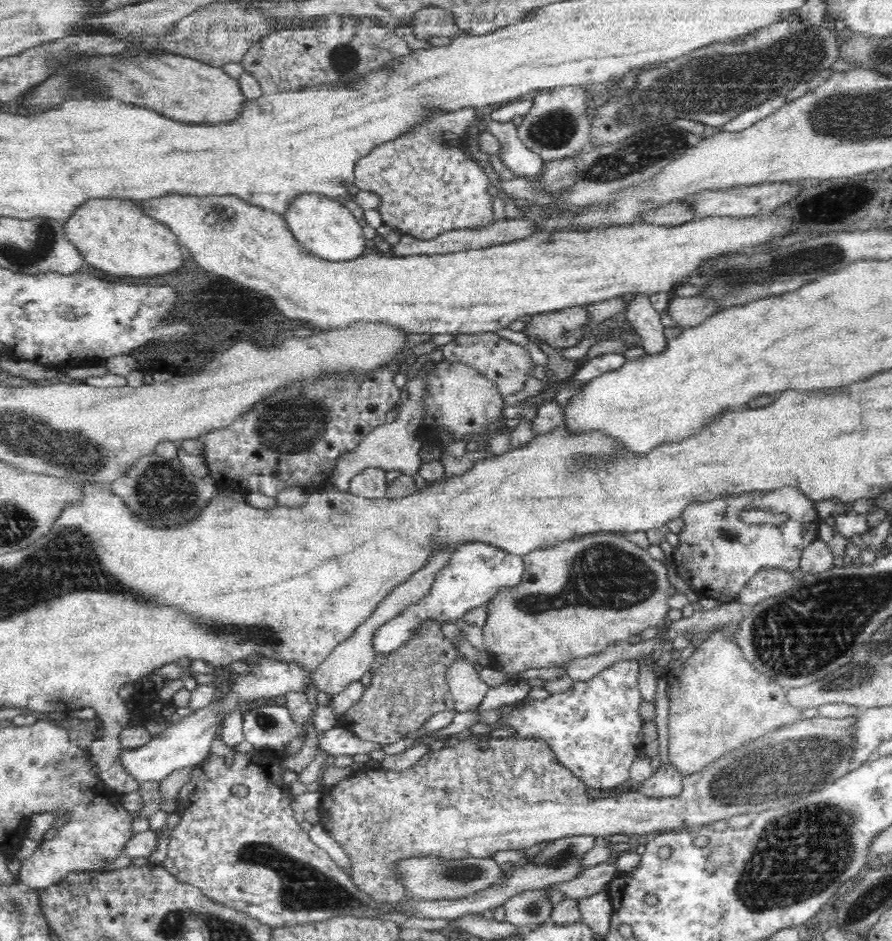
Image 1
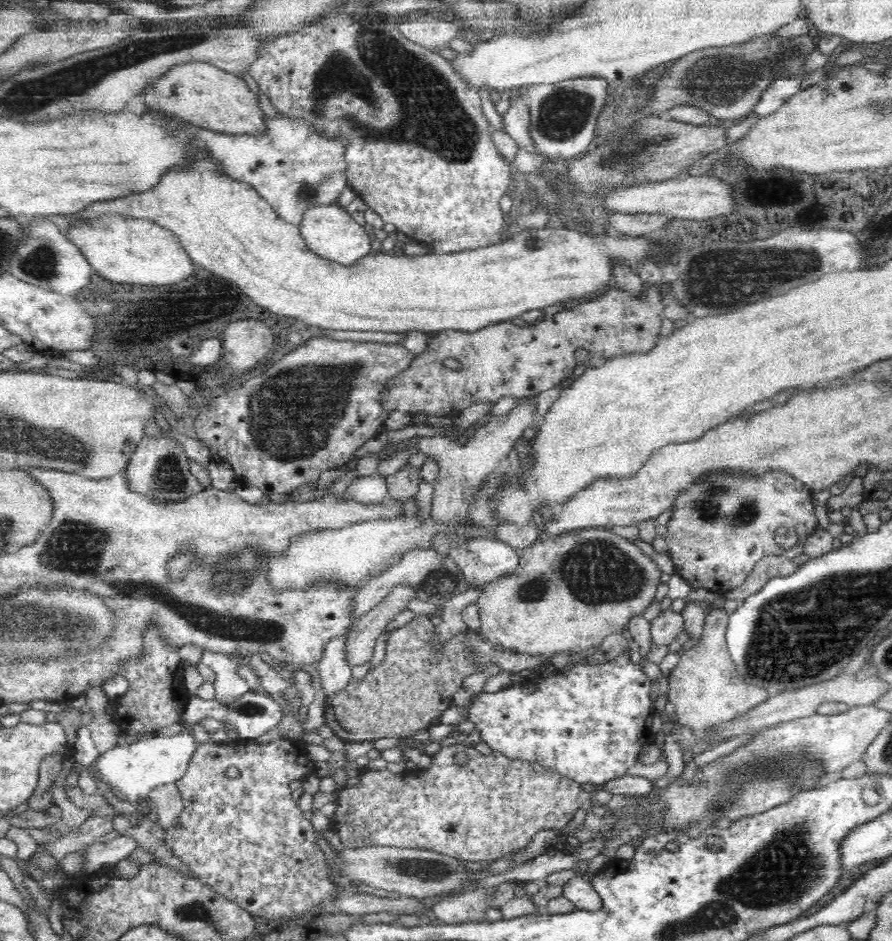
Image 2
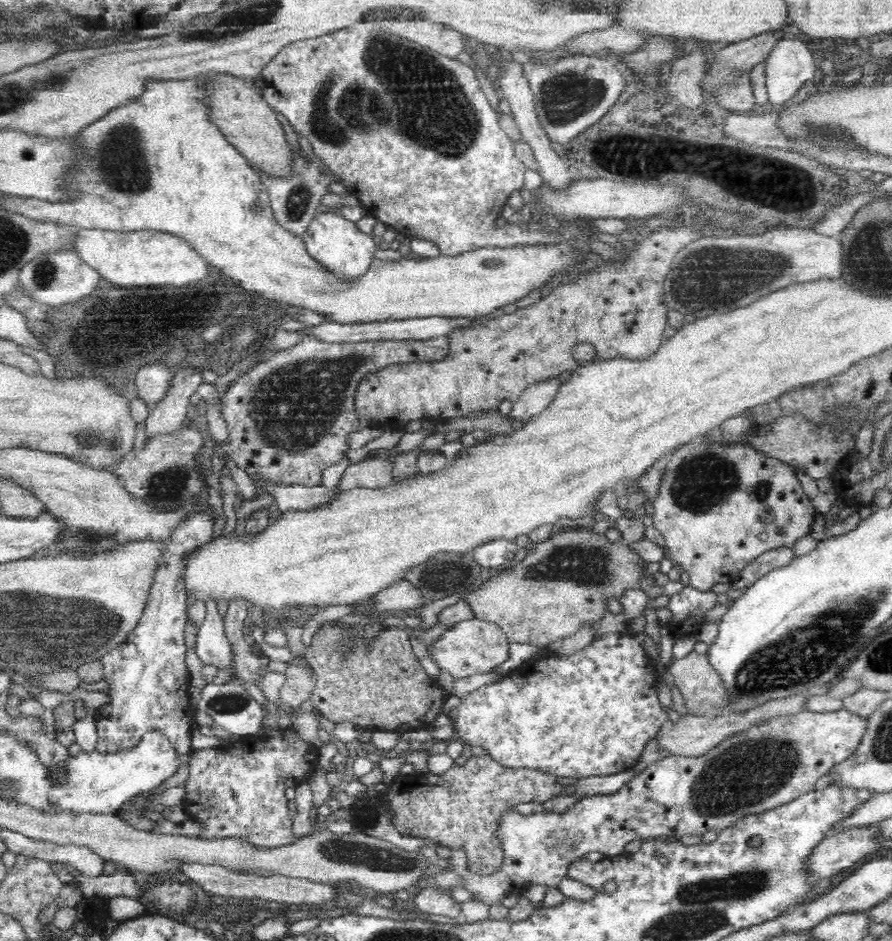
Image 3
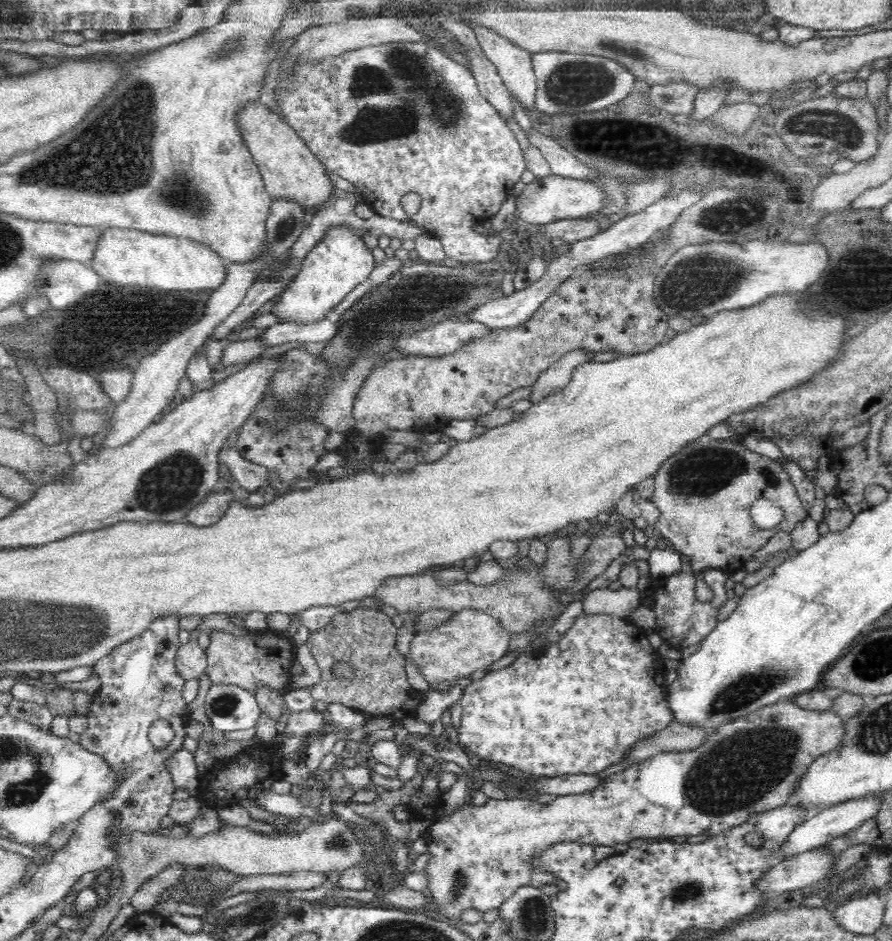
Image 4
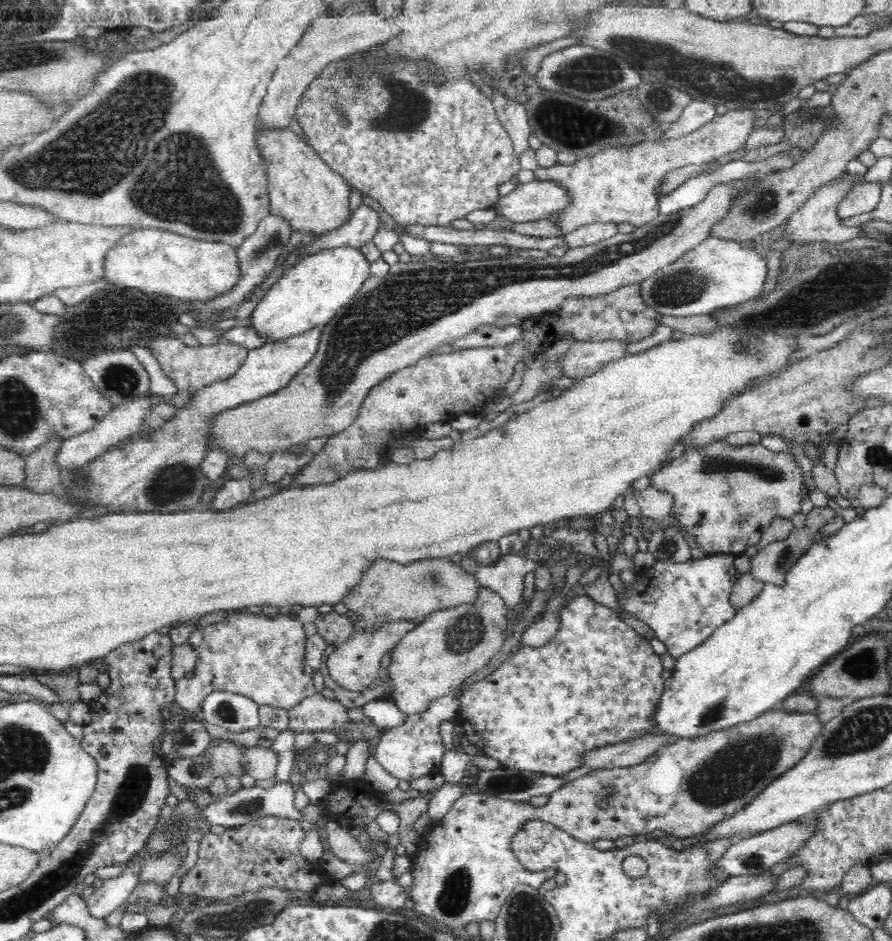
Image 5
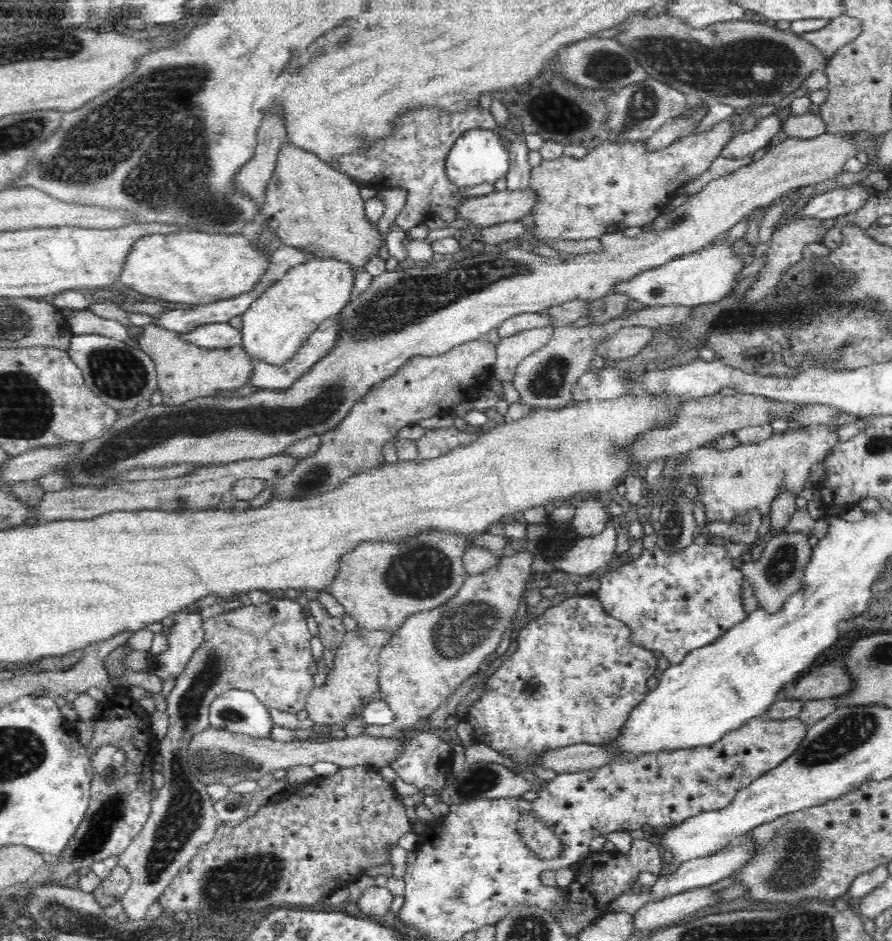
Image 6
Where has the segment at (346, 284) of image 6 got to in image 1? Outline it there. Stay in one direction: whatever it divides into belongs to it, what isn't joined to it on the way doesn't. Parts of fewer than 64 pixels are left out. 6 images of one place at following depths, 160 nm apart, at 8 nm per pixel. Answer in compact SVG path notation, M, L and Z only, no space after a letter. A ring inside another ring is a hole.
M304 192L287 205L283 213L286 226L294 238L316 257L327 261L346 261L364 255L366 234L355 216L342 200L330 199L322 194Z

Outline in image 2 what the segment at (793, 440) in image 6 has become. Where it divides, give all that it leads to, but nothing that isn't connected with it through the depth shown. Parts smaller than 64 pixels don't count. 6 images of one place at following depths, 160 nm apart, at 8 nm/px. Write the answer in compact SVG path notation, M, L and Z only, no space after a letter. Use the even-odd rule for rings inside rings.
M770 471L770 476L752 475L752 476L706 476L706 480L697 480L698 484L692 484L692 488L688 488L686 492L682 492L682 496L678 496L678 500L674 500L674 506L672 510L672 518L668 520L666 528L668 534L666 534L665 541L668 545L668 551L666 552L673 561L676 573L678 573L686 582L690 583L690 586L694 588L706 588L716 593L723 593L724 591L732 590L733 588L740 587L746 580L746 577L752 572L754 566L765 558L766 556L786 556L791 560L800 556L804 552L804 542L807 536L812 534L816 528L819 527L816 515L814 515L814 504L812 492L803 484L802 481L795 479L792 476L786 476L786 472ZM780 527L794 528L799 541L796 545L785 550L776 541L774 541L774 535Z

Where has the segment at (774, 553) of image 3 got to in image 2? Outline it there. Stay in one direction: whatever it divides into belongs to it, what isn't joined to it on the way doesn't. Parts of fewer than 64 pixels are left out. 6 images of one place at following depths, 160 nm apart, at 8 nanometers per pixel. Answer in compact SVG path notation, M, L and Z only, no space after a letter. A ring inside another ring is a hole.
M766 556L755 566L740 587L724 591L722 595L730 600L742 602L758 592L770 578L788 576L796 572L798 566L786 556Z

